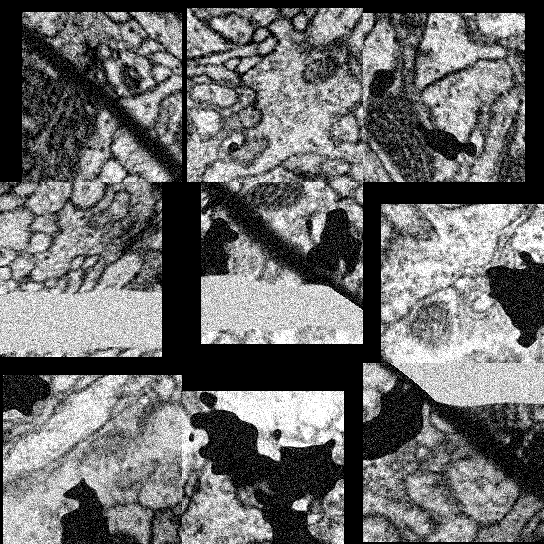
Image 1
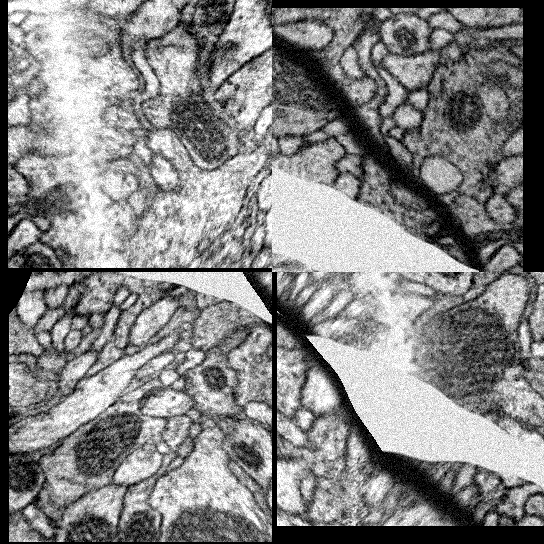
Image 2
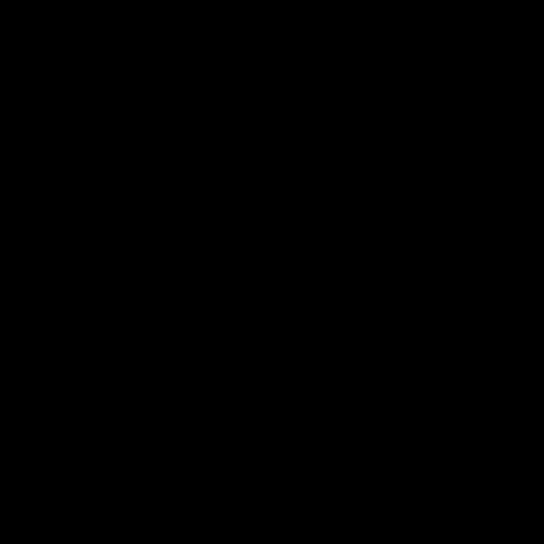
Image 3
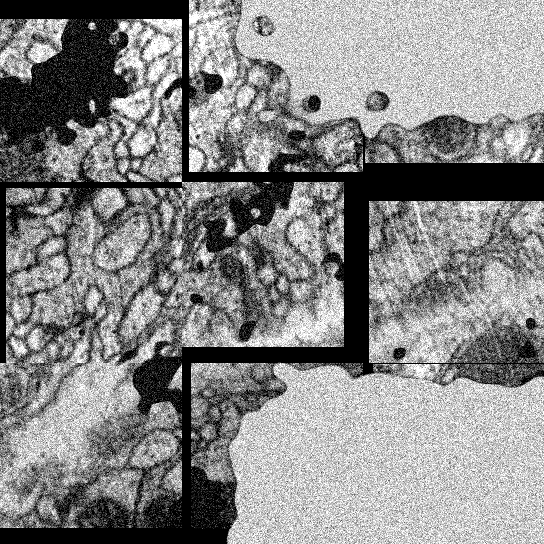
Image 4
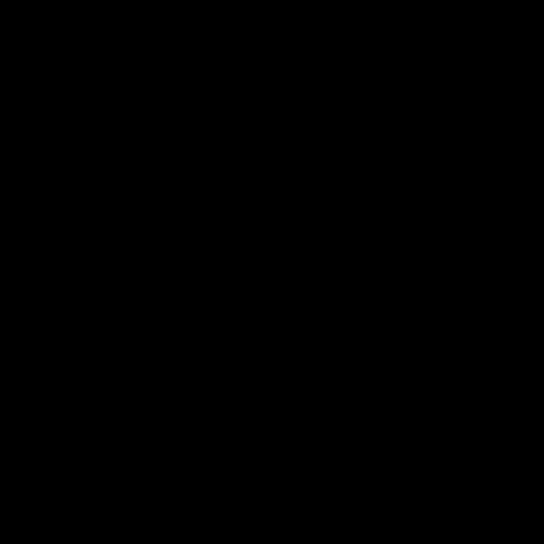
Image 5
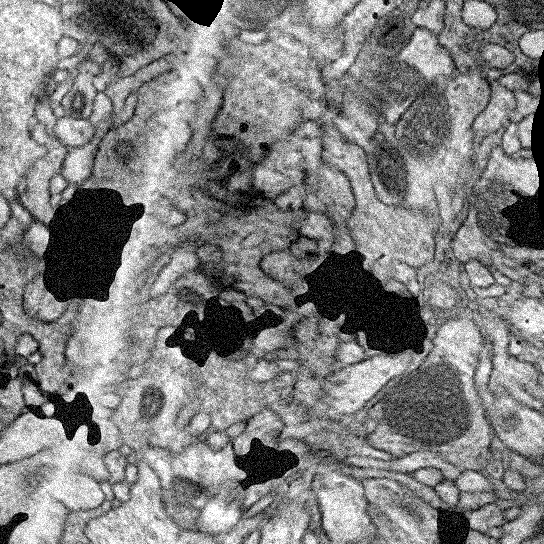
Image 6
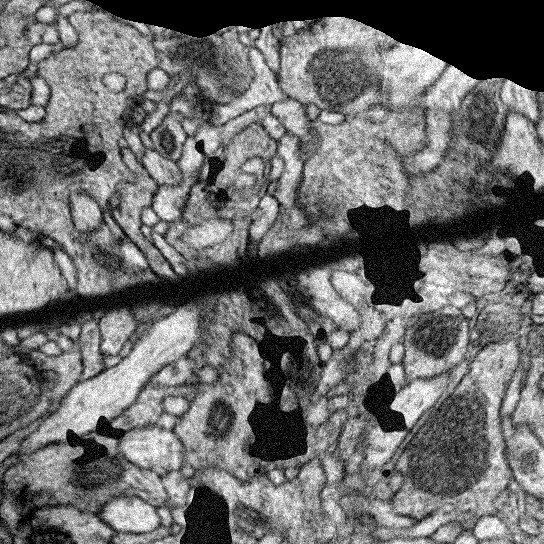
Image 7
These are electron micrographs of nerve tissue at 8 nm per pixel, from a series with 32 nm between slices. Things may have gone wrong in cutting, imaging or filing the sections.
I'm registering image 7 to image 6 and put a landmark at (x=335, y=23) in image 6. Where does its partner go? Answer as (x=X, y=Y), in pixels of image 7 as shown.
(x=413, y=106)

